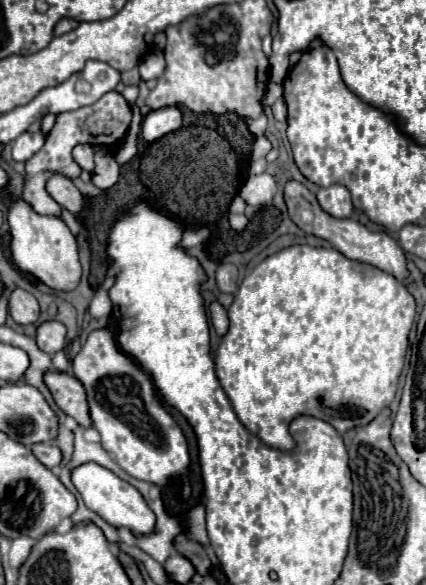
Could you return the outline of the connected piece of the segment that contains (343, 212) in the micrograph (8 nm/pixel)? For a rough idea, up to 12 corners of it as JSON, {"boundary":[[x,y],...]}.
{"boundary":[[344,185],[316,193],[320,207],[332,217],[350,217],[352,201]]}

